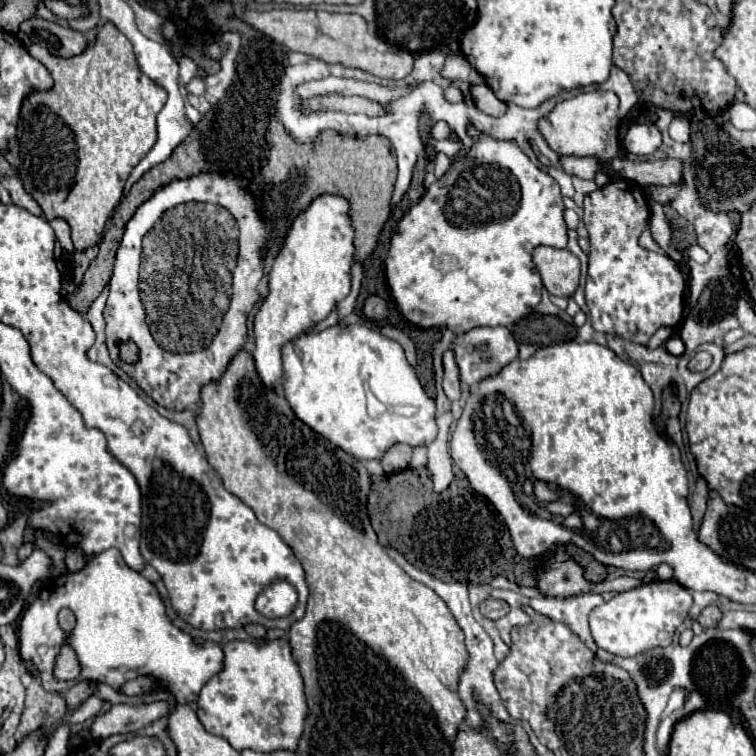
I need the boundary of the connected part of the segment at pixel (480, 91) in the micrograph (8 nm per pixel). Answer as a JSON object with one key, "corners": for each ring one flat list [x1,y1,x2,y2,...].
{"corners":[[485,84,469,88,469,96,473,98,475,108,485,112,485,114,489,114,489,116,503,116,507,112,507,104,501,102,493,94,493,90,489,90,489,86,485,86]]}

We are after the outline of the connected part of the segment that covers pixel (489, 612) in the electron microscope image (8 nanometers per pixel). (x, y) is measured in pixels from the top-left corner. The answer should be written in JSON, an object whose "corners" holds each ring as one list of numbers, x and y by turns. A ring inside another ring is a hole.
{"corners":[[487,598,481,602,481,614,491,618,491,620,497,620,501,616,505,616,509,612,509,606,507,602,501,602,501,600,493,600,493,598]]}

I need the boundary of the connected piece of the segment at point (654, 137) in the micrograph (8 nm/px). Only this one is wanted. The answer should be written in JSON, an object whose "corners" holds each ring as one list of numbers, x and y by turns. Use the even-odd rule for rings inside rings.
{"corners":[[635,124,629,128,623,148,635,156,649,156,661,146,661,132,655,124]]}

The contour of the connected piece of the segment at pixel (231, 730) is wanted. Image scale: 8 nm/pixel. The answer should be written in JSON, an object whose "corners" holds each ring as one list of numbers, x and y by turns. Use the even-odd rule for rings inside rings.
{"corners":[[271,640,263,646,255,646,253,642,227,642,223,646,225,652,225,668,221,674,213,676,201,690,197,702,197,716,207,732,215,736,223,736,237,752,251,748,257,752,271,750,295,750,297,742,303,734,307,702,303,692,303,680,299,674,299,666,291,656,291,646,287,640]]}

